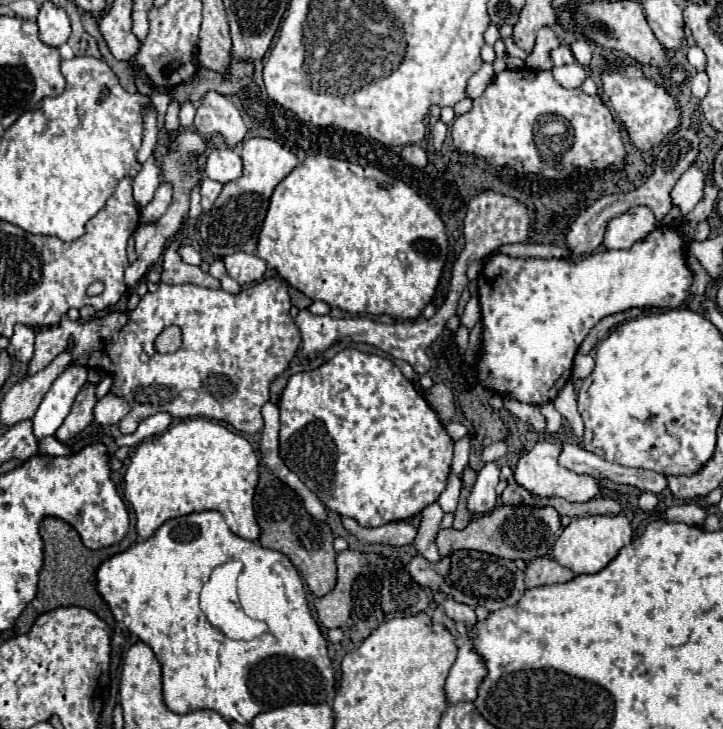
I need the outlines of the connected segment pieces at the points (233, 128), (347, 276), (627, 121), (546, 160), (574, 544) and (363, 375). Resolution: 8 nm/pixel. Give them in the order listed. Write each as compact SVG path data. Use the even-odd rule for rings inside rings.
M205 93L201 107L197 109L195 129L201 135L221 133L223 141L231 147L239 147L247 135L247 125L241 119L239 109L219 93Z
M322 154L307 157L277 185L257 245L257 255L309 299L325 301L345 313L391 315L403 321L415 321L431 303L447 251L441 217L409 185L377 167L361 167Z
M627 67L627 69L609 69L609 73L601 75L603 81L603 89L605 95L611 99L611 105L619 117L619 121L625 125L631 141L647 151L655 145L659 145L659 141L675 131L681 123L681 111L675 103L675 99L657 83L653 83L651 79L647 79L639 69L635 67Z
M527 67L513 71L507 69L495 75L483 95L473 101L473 109L455 117L451 135L459 151L485 157L491 165L523 167L523 171L541 173L547 175L547 179L565 179L577 167L581 171L597 173L599 169L607 169L611 165L621 167L625 163L625 145L621 141L619 127L599 95L587 95L583 89L565 89L553 79L551 71L535 71Z
M625 515L577 517L561 531L553 547L553 557L557 563L571 569L575 575L597 573L619 553L621 547L631 543L631 537L633 537L633 529Z
M345 349L319 369L293 375L281 395L279 411L279 443L285 465L327 509L355 519L361 527L405 521L435 503L447 487L453 461L453 439L447 435L431 405L389 359Z

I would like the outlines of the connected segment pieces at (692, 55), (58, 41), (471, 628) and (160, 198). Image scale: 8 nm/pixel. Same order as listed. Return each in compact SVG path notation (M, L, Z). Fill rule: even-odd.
M689 47L687 59L689 59L689 63L691 63L697 71L703 71L703 69L707 67L707 57L705 57L703 49L699 49L699 47Z
M45 1L41 5L37 15L37 25L39 25L41 41L51 47L61 47L69 39L69 33L71 33L69 17L53 1Z
M433 593L433 599L445 607L445 611L447 611L447 615L449 615L451 619L465 623L467 635L469 635L471 639L475 637L475 633L477 633L477 631L475 631L475 627L477 627L477 615L475 615L475 611L473 611L471 607L459 605L457 601L451 601L451 597L443 597L443 593Z
M163 181L153 197L153 201L149 205L145 205L141 209L141 223L147 225L147 223L155 223L169 207L171 203L171 185L167 181Z

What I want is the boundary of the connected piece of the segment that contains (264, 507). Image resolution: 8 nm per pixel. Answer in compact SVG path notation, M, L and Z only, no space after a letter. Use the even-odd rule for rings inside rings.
M261 473L257 495L255 495L255 513L257 521L263 527L263 535L259 537L259 543L263 547L281 551L291 559L291 563L299 569L303 579L307 581L313 595L323 597L329 593L337 583L337 567L335 567L335 549L333 549L333 533L331 527L325 521L313 519L305 507L301 497L287 487L283 481L279 481L273 473Z

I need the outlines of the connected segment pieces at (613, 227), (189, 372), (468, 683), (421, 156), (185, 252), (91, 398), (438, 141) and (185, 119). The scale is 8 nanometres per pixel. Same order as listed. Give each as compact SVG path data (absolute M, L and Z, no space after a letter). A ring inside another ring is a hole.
M635 207L627 211L625 215L619 215L607 223L603 245L607 249L631 247L635 241L643 239L647 233L651 233L659 225L661 223L655 219L651 209Z
M279 277L263 279L261 283L251 285L251 287L243 289L243 291L239 291L239 293L235 293L235 295L233 295L233 293L227 293L227 291L223 291L223 289L205 289L205 287L199 287L199 285L165 285L165 283L159 283L159 289L157 289L153 295L147 293L147 295L141 299L141 303L137 305L137 309L131 311L131 313L127 313L127 311L125 311L125 313L109 313L109 315L103 317L103 319L91 319L91 321L85 321L85 323L81 323L81 321L71 321L71 319L65 315L65 317L59 321L59 325L55 325L55 327L43 327L41 331L37 331L37 337L35 337L35 355L33 355L31 363L29 363L27 375L33 375L33 373L41 371L45 365L49 365L59 353L63 353L63 351L69 347L69 339L73 337L73 341L75 341L75 345L73 345L75 361L73 361L73 363L75 363L75 365L87 365L87 367L101 367L101 369L105 369L107 373L111 373L111 375L115 377L115 385L113 385L111 393L119 393L119 395L127 397L129 405L131 405L131 411L129 411L127 417L123 417L123 421L119 423L121 433L135 433L135 429L139 427L139 423L141 423L143 419L155 415L155 413L169 413L169 415L175 417L175 419L199 417L199 415L201 415L201 417L207 417L207 419L225 421L225 423L229 423L231 427L235 427L237 431L241 431L241 433L245 433L245 435L253 435L253 433L257 433L257 431L263 429L261 407L269 401L269 387L271 387L273 379L279 377L279 375L289 367L289 363L291 363L291 359L293 359L293 355L295 355L295 351L299 349L299 343L301 343L299 329L297 329L295 321L291 319L289 309L291 309L291 299L289 299L289 295L287 295L287 285L285 285ZM169 325L177 325L177 327L181 329L181 333L183 333L183 345L181 345L181 349L177 349L175 353L157 353L157 351L155 351L155 339L157 339L157 335L159 335L165 327L169 327Z
M465 639L465 643L459 647L457 661L451 667L445 683L449 703L475 701L477 689L485 677L487 677L485 659L473 649L473 643Z
M405 145L403 151L401 151L401 155L403 155L403 159L407 163L411 163L415 167L427 165L427 155L425 155L425 151L419 145Z
M181 245L181 247L179 247L179 255L181 255L181 259L183 259L185 263L189 263L189 265L199 265L199 263L201 263L201 255L199 255L191 245Z
M89 383L85 389L81 389L81 393L77 395L71 413L65 417L63 425L57 429L55 437L59 441L67 441L73 435L77 435L79 431L83 431L91 421L93 421L93 407L97 403L97 395L95 395L97 383Z
M437 121L437 123L433 125L433 129L431 129L431 135L433 135L433 139L435 139L435 149L439 151L441 145L443 145L443 141L445 141L445 137L447 137L447 125L445 125L443 121Z
M183 103L181 105L181 113L179 113L179 121L183 127L191 127L193 125L193 117L195 117L195 107L191 103Z

